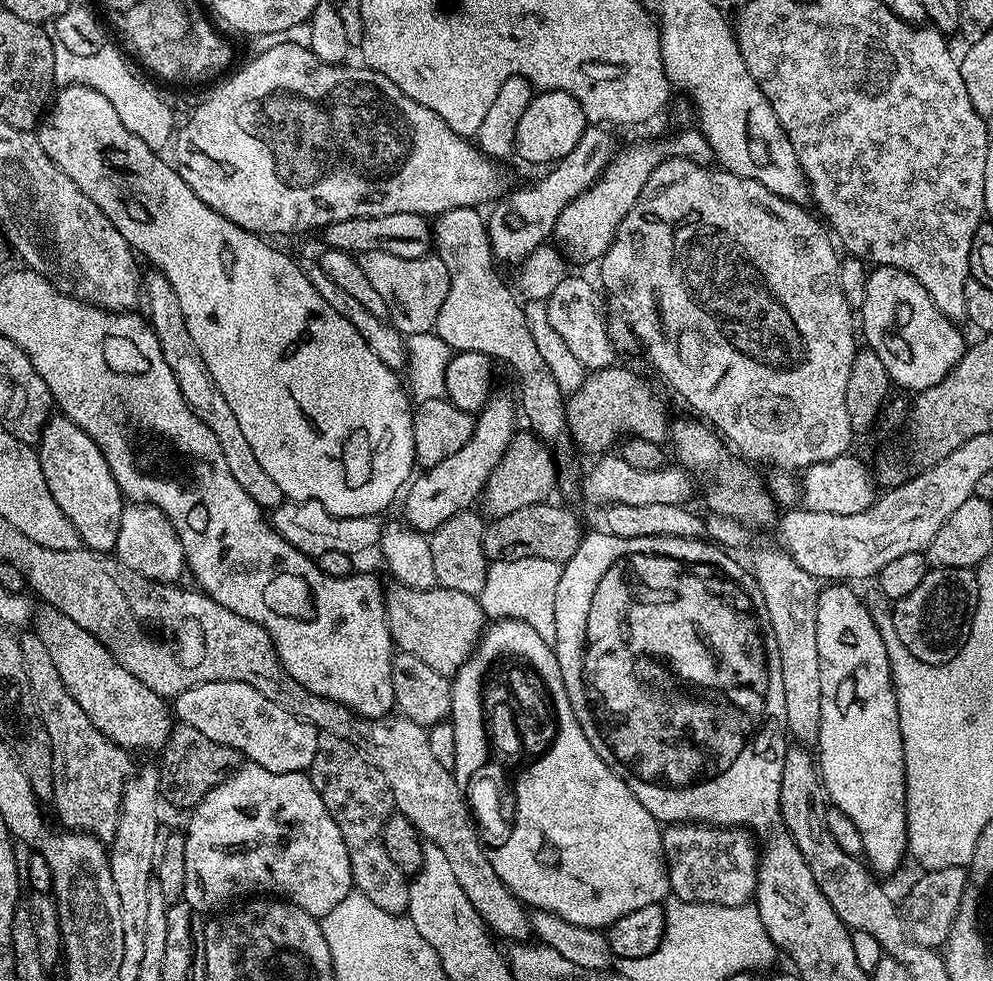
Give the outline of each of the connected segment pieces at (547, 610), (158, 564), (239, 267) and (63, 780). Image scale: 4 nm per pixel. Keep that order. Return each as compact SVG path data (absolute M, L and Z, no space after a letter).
M533 556L493 559L488 566L486 586L482 586L478 597L485 617L524 622L539 634L542 642L555 645L554 594L558 594L561 567L558 562Z
M125 503L114 556L121 565L124 563L144 580L153 580L151 583L156 586L175 585L179 581L176 579L186 572L184 547L176 533L176 526L164 511L153 504Z
M80 85L65 87L61 92L64 93L60 97L55 97L56 109L53 110L52 116L51 112L45 115L38 128L42 150L59 166L62 174L72 179L78 190L82 190L82 194L86 194L86 198L90 198L96 203L98 210L106 214L108 221L118 230L121 241L132 247L133 253L144 252L145 258L152 263L149 265L155 271L161 272L170 282L174 294L178 296L178 306L182 306L186 330L190 330L190 338L194 338L194 346L198 346L198 354L204 360L222 398L226 398L230 410L234 410L234 418L238 418L238 426L242 429L250 450L254 452L254 458L258 458L258 466L262 466L262 470L266 470L266 474L270 474L270 478L278 482L289 501L317 500L327 512L335 516L375 516L383 513L383 508L390 507L392 499L396 495L397 499L405 485L413 479L412 468L417 467L412 425L414 408L405 385L400 385L400 376L379 360L358 330L346 318L342 318L342 314L338 314L334 306L326 303L326 298L322 298L322 294L318 294L310 278L306 278L303 267L299 263L295 264L288 252L274 250L267 239L261 238L257 233L248 232L245 228L239 228L234 222L206 206L206 202L202 202L202 198L198 198L198 194L194 194L194 190L186 186L179 171L171 163L168 165L164 160L156 160L157 153L140 143L137 136L122 126L108 100Z
M32 630L25 631L23 635L19 637L19 642L22 666L26 666L28 689L32 692L36 713L40 715L40 721L44 723L52 743L51 803L56 803L60 820L64 823L61 825L65 829L89 832L99 840L110 842L120 817L124 785L133 771L128 761L129 753L118 747L109 736L102 734L102 730L90 722L86 710L74 702L66 686L62 686L62 678L58 678L58 669L50 659L42 638L38 638Z

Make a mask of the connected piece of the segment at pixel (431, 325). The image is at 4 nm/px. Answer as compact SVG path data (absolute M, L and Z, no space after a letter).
M366 250L356 256L358 266L366 273L366 279L378 290L382 302L388 307L387 319L405 337L431 332L436 327L438 314L444 310L446 294L452 289L452 274L446 270L443 259L435 254L422 258L398 258L398 254L386 254L386 250Z

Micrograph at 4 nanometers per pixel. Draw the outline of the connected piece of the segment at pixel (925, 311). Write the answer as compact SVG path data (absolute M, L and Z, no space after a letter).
M885 264L873 267L867 273L862 299L864 305L858 308L858 320L862 325L863 339L865 336L868 339L865 340L867 347L872 348L878 358L882 358L893 385L901 384L904 388L912 388L913 393L925 392L930 386L938 386L938 382L942 382L942 378L946 378L963 359L966 343L964 344L963 334L952 325L955 324L953 317L947 316L938 308L926 286L922 286L922 282L918 282L918 278L914 278L909 272Z

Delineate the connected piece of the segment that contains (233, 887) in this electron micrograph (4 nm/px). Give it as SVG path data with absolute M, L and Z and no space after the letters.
M251 762L245 763L245 765L245 768L240 768L237 772L235 769L231 775L221 780L218 786L214 786L214 790L210 790L210 794L206 794L206 798L202 798L202 802L196 805L191 813L192 821L189 822L188 832L186 831L184 836L186 842L186 890L183 903L191 906L192 911L197 914L209 914L208 912L214 911L215 908L222 907L227 900L234 899L239 892L252 892L256 887L260 887L268 891L265 893L275 894L287 903L306 910L311 916L322 918L326 914L330 914L330 910L334 910L334 906L338 906L338 902L342 902L342 898L346 898L346 894L353 891L352 867L346 850L346 842L342 842L342 834L338 830L334 818L330 818L326 806L322 806L322 798L318 794L318 790L314 790L311 775L304 772L271 772Z

